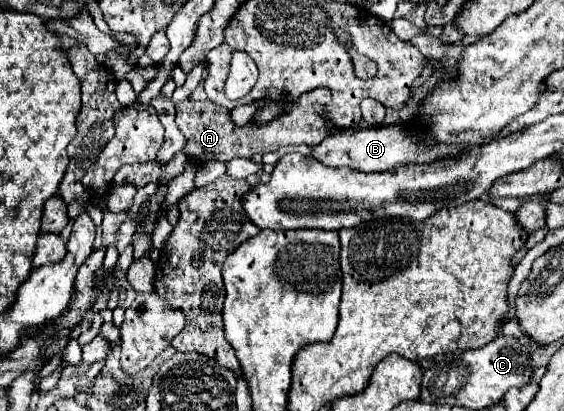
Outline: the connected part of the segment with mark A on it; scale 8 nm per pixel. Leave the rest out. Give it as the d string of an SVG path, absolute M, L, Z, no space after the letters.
M318 87L318 89L302 95L300 101L292 107L290 113L284 113L282 117L270 121L268 125L250 123L250 125L244 125L244 127L234 125L232 119L230 119L230 113L216 109L216 105L210 103L210 101L194 103L192 99L184 99L180 105L176 105L176 125L180 125L180 131L188 139L186 147L180 153L176 153L166 167L160 167L154 161L144 163L144 165L124 165L116 173L114 183L116 185L144 187L146 183L156 181L156 179L176 177L178 173L182 173L188 157L198 161L198 163L206 163L206 161L212 161L212 159L226 163L226 161L236 159L236 157L252 157L256 153L262 155L262 153L268 153L268 151L278 151L280 147L290 145L290 143L294 143L294 145L318 145L320 141L326 139L328 129L326 129L324 119L314 111L314 103L328 101L328 99L330 99L330 89Z

